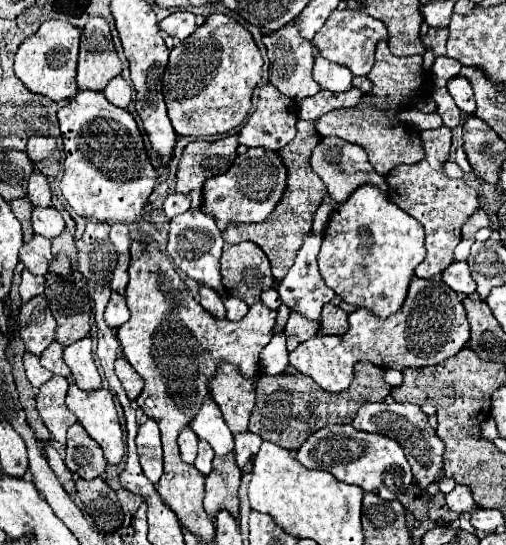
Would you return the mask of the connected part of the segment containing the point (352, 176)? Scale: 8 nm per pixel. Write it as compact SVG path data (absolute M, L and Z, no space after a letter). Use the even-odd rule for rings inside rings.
M328 136L328 138L322 138L318 142L318 146L314 148L312 156L310 156L310 166L312 170L322 178L328 194L336 200L336 202L344 202L358 186L362 184L374 184L380 188L380 192L388 192L388 186L386 186L386 180L382 176L376 174L376 170L372 168L372 164L368 162L368 156L366 152L356 146L356 144L350 144L346 140L340 140L340 138L334 138L334 136Z

